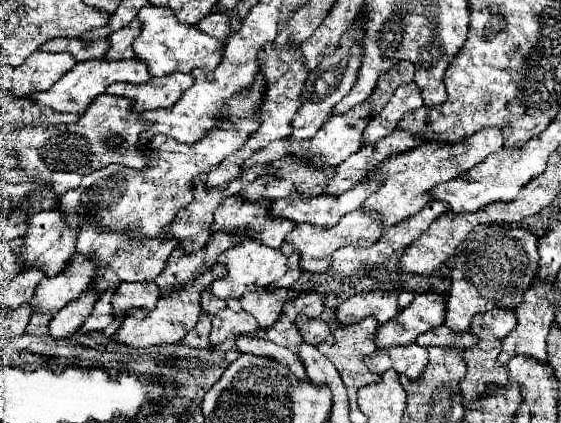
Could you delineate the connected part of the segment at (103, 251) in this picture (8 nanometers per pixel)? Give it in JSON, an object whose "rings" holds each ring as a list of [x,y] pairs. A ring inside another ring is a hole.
{"rings":[[[87,224],[87,228],[81,228],[75,252],[85,254],[93,260],[97,260],[97,278],[95,290],[97,294],[103,294],[107,288],[117,288],[121,282],[143,282],[143,280],[155,280],[159,272],[165,268],[165,262],[169,254],[175,250],[175,244],[171,240],[163,240],[163,232],[155,236],[155,240],[147,240],[147,244],[131,244],[127,236],[103,232],[101,228],[95,228],[95,224]],[[105,268],[105,274],[103,274]]]}

